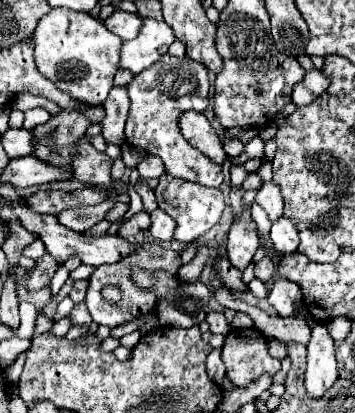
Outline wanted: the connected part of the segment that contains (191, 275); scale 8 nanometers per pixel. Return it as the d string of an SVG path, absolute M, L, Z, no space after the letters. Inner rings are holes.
M201 246L201 248L197 250L195 258L193 258L189 264L183 264L183 266L179 268L177 276L181 276L181 280L185 280L185 282L197 280L199 274L201 274L201 270L203 270L203 266L205 266L205 262L207 262L207 258L209 258L209 248L207 248L207 246Z

